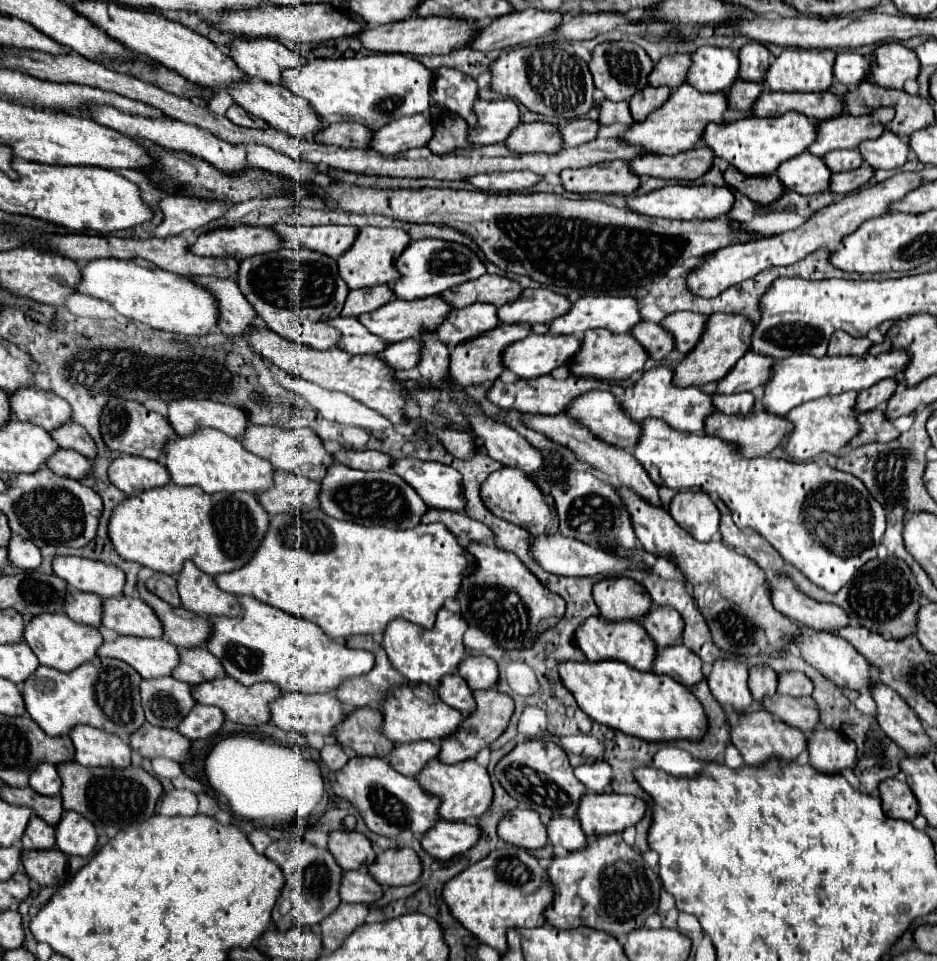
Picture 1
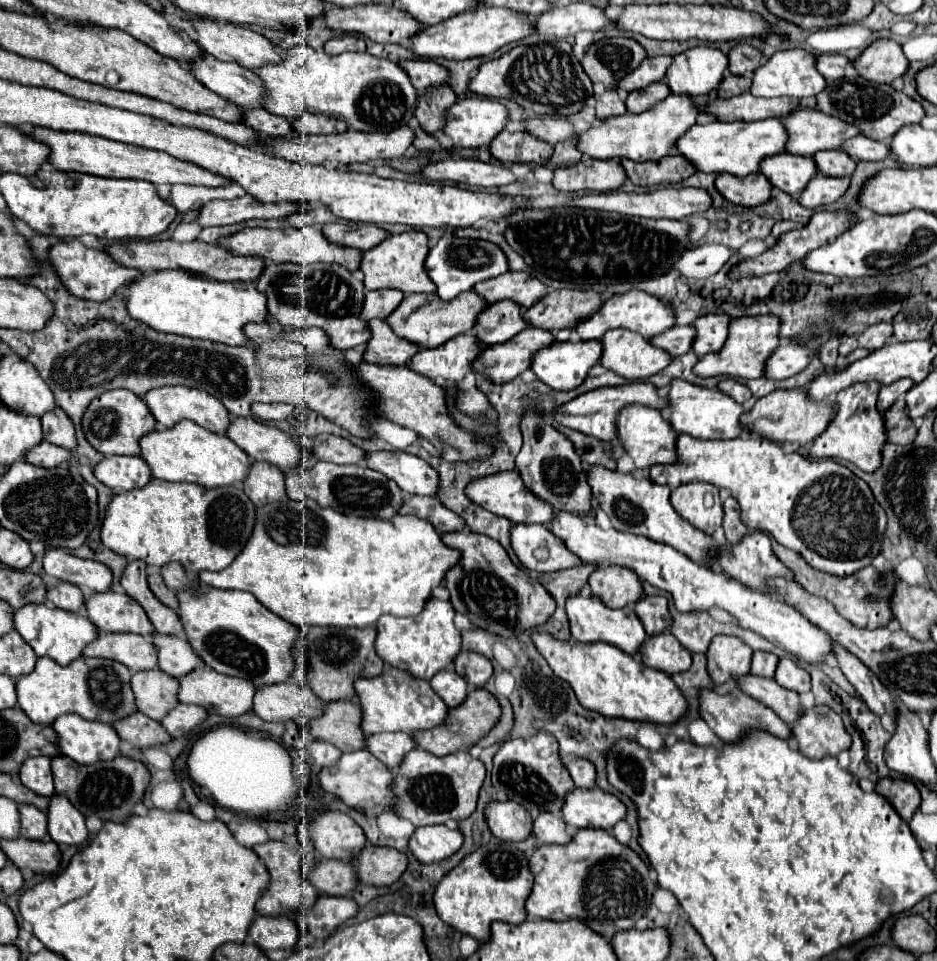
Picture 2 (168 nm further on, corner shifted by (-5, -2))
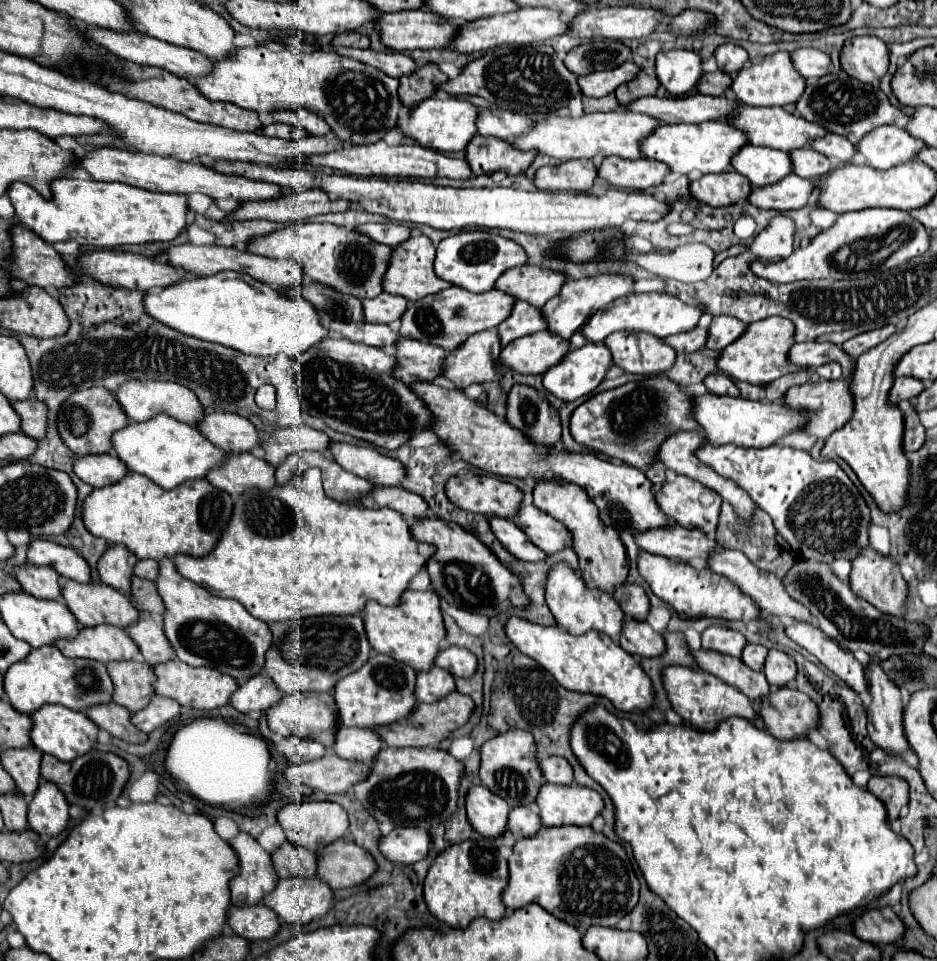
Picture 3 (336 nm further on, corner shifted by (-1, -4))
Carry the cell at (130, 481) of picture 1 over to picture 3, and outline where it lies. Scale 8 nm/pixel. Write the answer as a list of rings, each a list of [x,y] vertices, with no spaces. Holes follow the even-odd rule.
[[[95,454],[79,458],[73,466],[75,474],[91,484],[93,488],[103,488],[103,484],[113,484],[115,480],[123,480],[127,476],[127,464],[119,460],[115,454]]]

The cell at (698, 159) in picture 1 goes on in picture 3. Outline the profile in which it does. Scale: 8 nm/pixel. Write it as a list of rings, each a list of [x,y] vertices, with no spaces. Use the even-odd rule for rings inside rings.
[[[609,156],[599,166],[599,176],[605,178],[611,186],[627,190],[647,190],[659,186],[669,174],[667,166],[657,160],[623,160],[621,156]]]

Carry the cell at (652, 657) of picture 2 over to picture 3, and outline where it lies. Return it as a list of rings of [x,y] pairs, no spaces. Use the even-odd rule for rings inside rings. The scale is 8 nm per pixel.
[[[625,620],[619,644],[631,656],[639,658],[655,658],[665,654],[667,650],[665,640],[659,632],[655,632],[647,622],[635,622],[635,620]]]

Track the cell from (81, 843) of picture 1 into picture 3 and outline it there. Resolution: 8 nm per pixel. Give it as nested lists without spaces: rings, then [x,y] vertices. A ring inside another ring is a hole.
[[[41,780],[39,790],[29,802],[27,818],[31,830],[35,830],[45,840],[59,836],[69,824],[69,804],[63,792],[55,784]]]

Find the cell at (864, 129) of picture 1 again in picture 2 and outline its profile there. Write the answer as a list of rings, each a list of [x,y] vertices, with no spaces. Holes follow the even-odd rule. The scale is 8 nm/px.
[[[795,110],[783,118],[783,126],[787,130],[785,152],[811,156],[819,150],[835,150],[847,138],[857,136],[859,130],[855,126],[847,126],[847,122],[839,122],[839,118],[831,118],[819,110]]]

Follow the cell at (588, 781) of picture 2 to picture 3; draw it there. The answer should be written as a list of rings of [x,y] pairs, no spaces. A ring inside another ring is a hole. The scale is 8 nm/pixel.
[[[549,756],[539,760],[539,766],[543,770],[543,776],[547,782],[553,784],[573,784],[573,768],[567,760],[563,760],[561,756]]]

